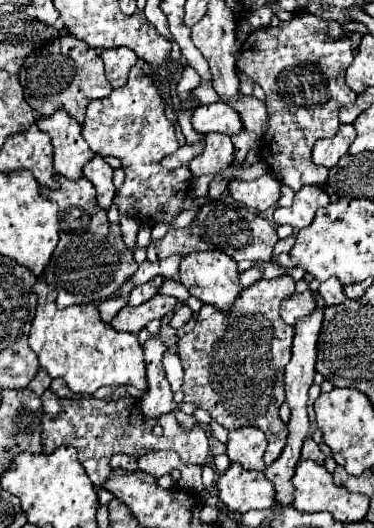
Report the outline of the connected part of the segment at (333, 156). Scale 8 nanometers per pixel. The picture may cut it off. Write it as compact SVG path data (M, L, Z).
M340 125L338 133L330 139L320 139L316 141L314 145L314 151L312 151L312 159L316 165L322 165L322 167L334 167L338 163L338 159L348 151L352 139L356 137L356 131L354 131L354 125Z

